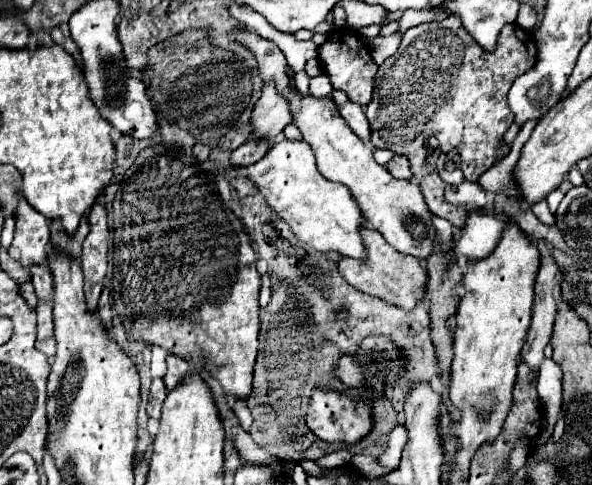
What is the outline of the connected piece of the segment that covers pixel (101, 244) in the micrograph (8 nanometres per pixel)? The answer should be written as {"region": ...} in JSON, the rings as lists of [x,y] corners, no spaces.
{"region":[[[95,203],[93,209],[87,215],[89,219],[89,235],[83,241],[83,255],[81,255],[81,267],[85,273],[85,301],[87,301],[87,309],[89,313],[97,311],[97,301],[103,289],[103,277],[107,273],[107,247],[109,247],[109,225],[107,225],[107,213],[103,209],[103,205]]]}

